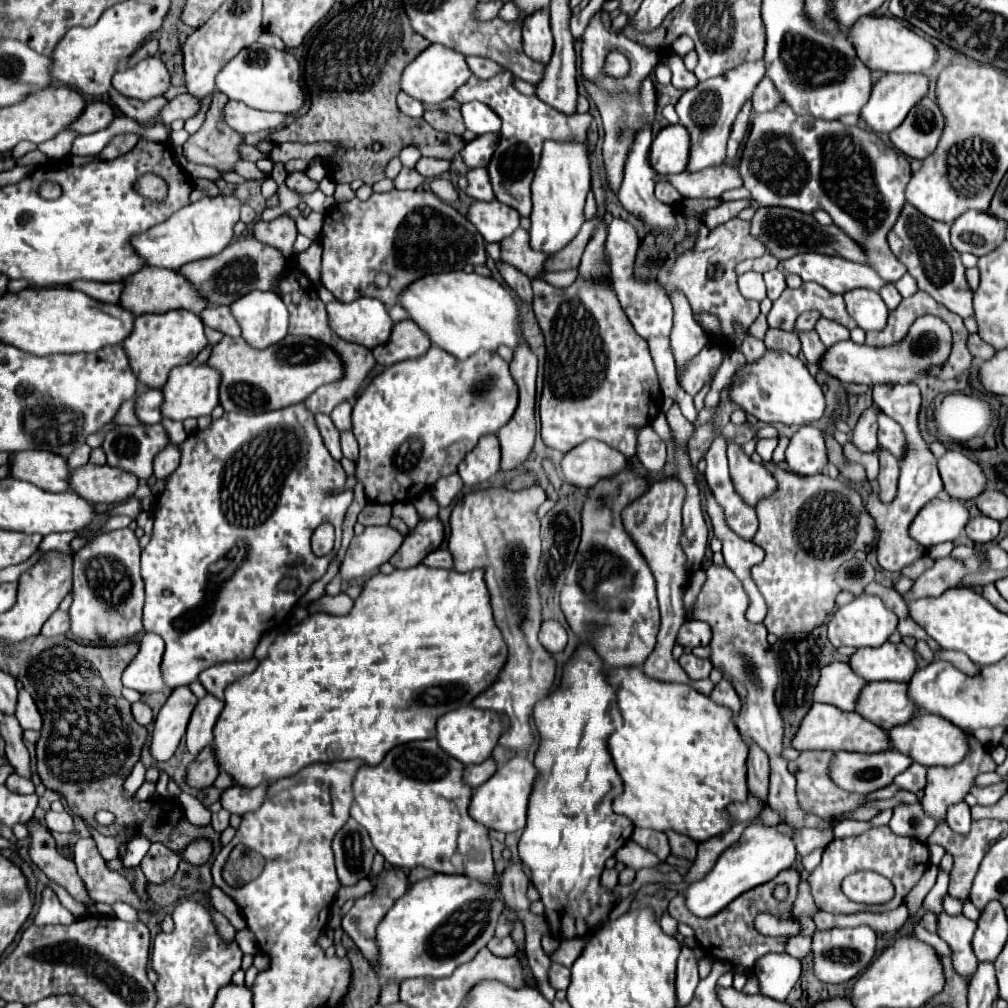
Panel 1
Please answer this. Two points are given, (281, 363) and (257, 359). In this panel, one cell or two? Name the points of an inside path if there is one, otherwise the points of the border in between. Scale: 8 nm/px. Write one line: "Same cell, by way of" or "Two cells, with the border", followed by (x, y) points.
Same cell, by way of (270, 358)

